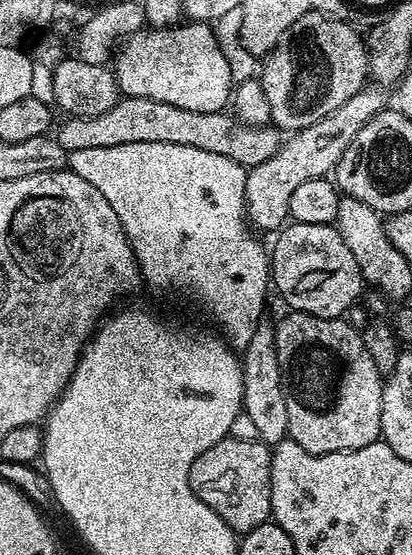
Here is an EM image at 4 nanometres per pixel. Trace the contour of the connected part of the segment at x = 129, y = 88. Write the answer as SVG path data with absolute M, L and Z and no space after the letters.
M203 21L178 23L172 27L153 27L148 31L132 33L124 38L115 53L117 88L127 97L146 97L159 103L171 103L175 107L187 107L187 111L211 111L216 113L230 104L235 89L233 69L213 34L214 26Z

